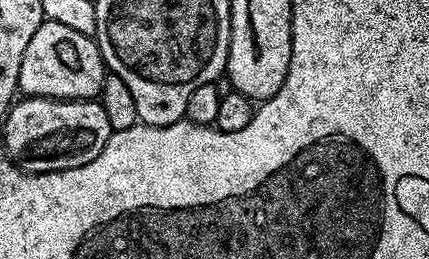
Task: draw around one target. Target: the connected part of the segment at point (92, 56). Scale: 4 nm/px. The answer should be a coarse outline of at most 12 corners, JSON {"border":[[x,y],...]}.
{"border":[[45,20],[18,89],[25,97],[99,97],[104,59],[93,37]]}

